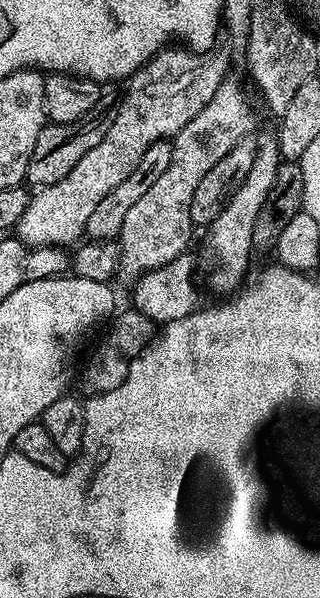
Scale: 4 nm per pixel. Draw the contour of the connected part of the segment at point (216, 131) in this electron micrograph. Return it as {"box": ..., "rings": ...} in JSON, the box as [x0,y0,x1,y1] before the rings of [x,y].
{"box":[118,79,252,279],"rings":[[[226,79],[220,84],[218,91],[214,91],[214,99],[210,99],[210,103],[206,103],[206,107],[202,107],[202,111],[198,111],[198,115],[194,115],[194,119],[190,119],[190,123],[186,123],[186,127],[182,127],[182,131],[176,134],[172,141],[170,167],[166,167],[165,173],[154,182],[154,187],[150,187],[150,191],[146,191],[146,195],[142,195],[142,199],[138,199],[138,203],[134,203],[134,207],[130,207],[130,212],[126,214],[118,238],[121,274],[125,273],[131,279],[137,279],[144,273],[154,271],[158,267],[166,267],[166,263],[185,256],[187,249],[184,248],[194,232],[190,219],[190,199],[198,187],[198,182],[202,175],[206,175],[206,171],[210,171],[210,167],[214,167],[214,163],[218,163],[218,159],[222,159],[222,155],[226,155],[226,151],[230,151],[230,147],[234,147],[234,143],[238,143],[252,132],[252,105],[248,102],[247,95],[232,79]]]}

